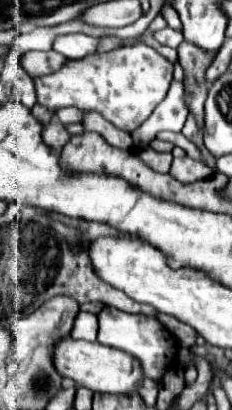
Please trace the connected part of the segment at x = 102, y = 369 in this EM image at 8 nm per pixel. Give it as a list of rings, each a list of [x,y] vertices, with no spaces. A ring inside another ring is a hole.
[[[64,337],[62,341],[58,341],[58,345],[54,345],[54,367],[62,377],[72,379],[80,387],[102,393],[136,393],[138,383],[144,377],[138,361],[134,361],[134,357],[130,357],[128,353],[110,349],[106,345],[100,345],[98,341],[74,341],[72,337]]]

